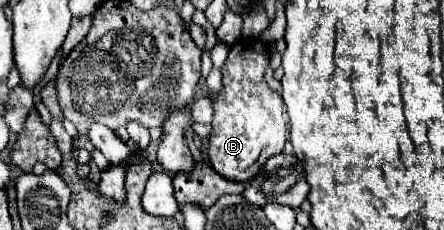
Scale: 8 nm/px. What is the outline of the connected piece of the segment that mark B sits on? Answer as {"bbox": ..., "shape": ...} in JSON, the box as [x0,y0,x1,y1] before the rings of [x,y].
{"bbox":[207,54,287,182],"shape":[[[229,54],[221,68],[223,88],[219,92],[209,92],[215,114],[207,154],[211,168],[231,182],[255,178],[271,156],[283,152],[287,142],[285,106],[281,94],[265,82],[267,66],[269,54]]]}

